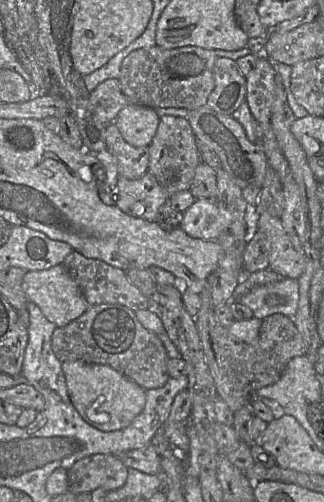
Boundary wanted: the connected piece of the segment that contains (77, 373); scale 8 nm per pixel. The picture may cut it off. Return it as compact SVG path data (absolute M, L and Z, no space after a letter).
M64 361L61 367L72 405L82 419L94 428L103 432L123 429L143 411L146 390L115 369L82 361Z

